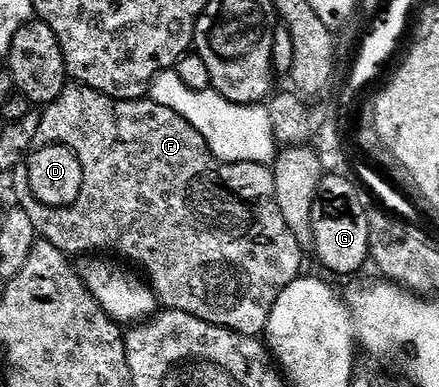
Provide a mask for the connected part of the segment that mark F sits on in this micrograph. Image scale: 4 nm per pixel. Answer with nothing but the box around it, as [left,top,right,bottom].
[36,83,304,337]

